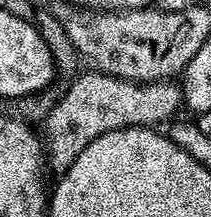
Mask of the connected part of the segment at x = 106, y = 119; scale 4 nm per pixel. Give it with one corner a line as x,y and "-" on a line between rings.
90,69
86,75
78,74
68,85
69,88
60,92
60,98
51,109
47,126
49,125
49,143
47,139
47,167
54,176
64,175
67,169
95,141
95,137
103,137
103,133
118,131
124,127
151,127
156,128
157,123
168,124
177,114
177,110
183,107
183,91
180,86
169,87
168,82
160,83
133,83
130,79
117,79
114,75
105,75
102,71

